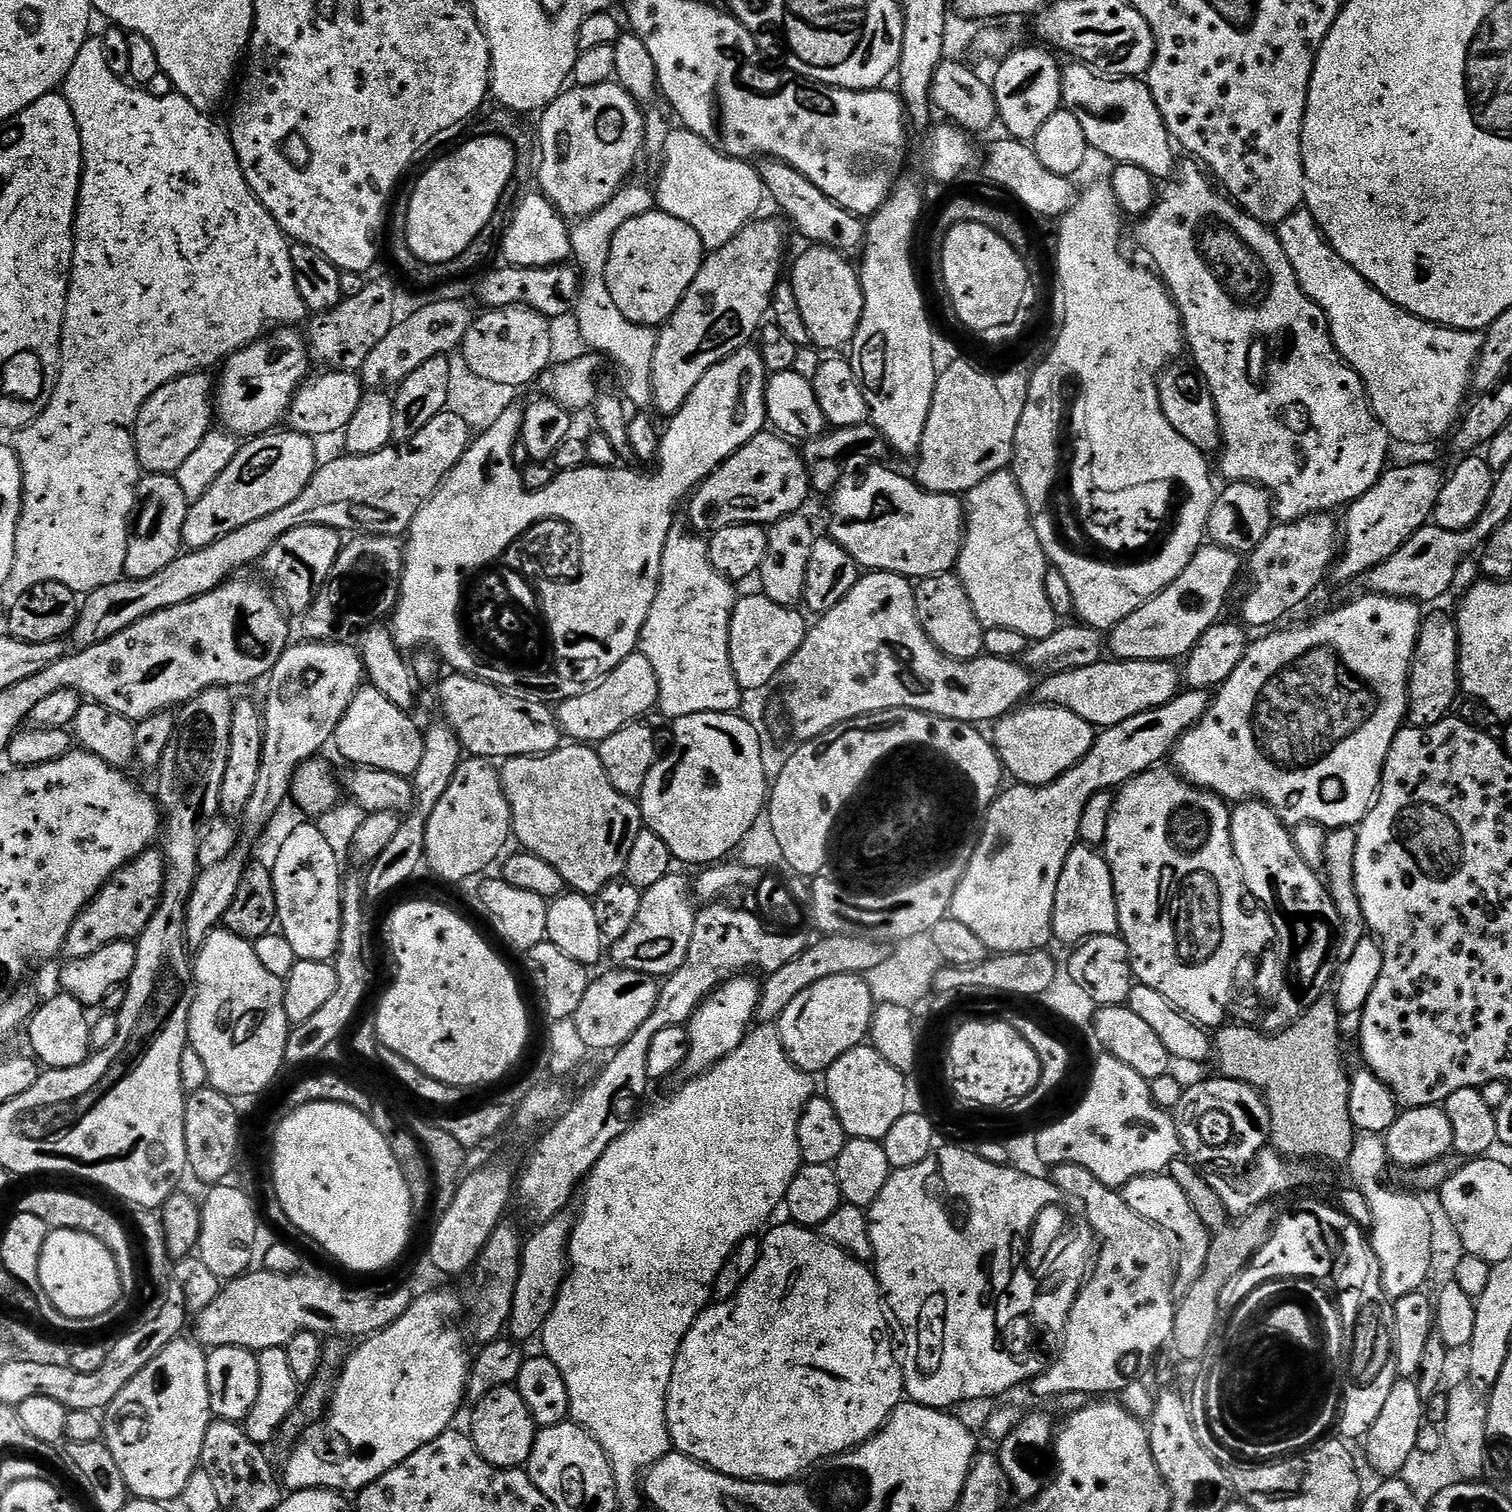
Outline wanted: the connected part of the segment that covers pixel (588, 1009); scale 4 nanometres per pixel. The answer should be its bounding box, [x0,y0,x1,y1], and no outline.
[574,971,661,1054]

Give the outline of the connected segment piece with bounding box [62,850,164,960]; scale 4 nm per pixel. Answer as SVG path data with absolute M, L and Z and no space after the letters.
M149 850L129 860L104 883L104 889L78 914L74 926L70 926L70 934L66 934L63 955L68 960L77 960L98 954L102 946L110 946L119 940L139 940L146 926L150 926L154 910L158 910L163 885L164 857L159 851Z

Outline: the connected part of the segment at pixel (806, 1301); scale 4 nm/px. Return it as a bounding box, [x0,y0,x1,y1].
[666,1222,906,1482]

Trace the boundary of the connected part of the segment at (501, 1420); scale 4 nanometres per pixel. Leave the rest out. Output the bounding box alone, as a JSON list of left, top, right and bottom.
[470,1386,538,1469]

